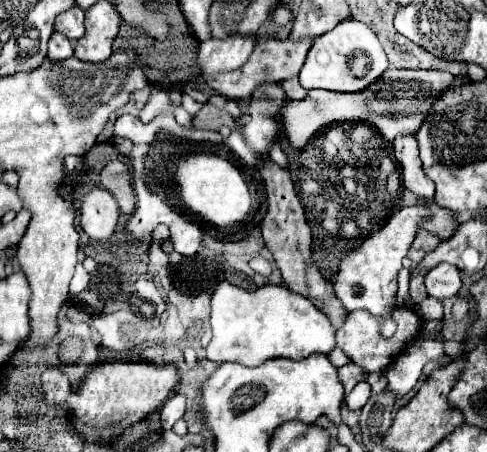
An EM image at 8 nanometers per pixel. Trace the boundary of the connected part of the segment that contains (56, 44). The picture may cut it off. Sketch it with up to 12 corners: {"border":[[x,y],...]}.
{"border":[[54,33],[48,43],[52,61],[64,61],[74,55],[70,39]]}

